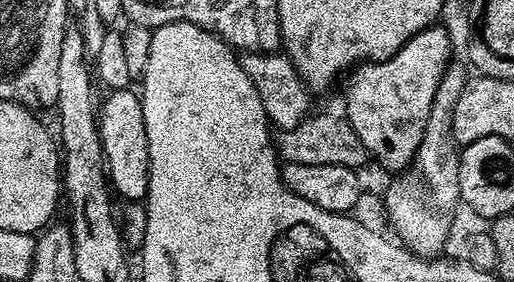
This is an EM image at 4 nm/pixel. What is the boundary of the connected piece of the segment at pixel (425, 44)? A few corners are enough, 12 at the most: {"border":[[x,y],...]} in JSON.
{"border":[[426,27],[350,72],[345,116],[372,160],[403,173],[451,39]]}

